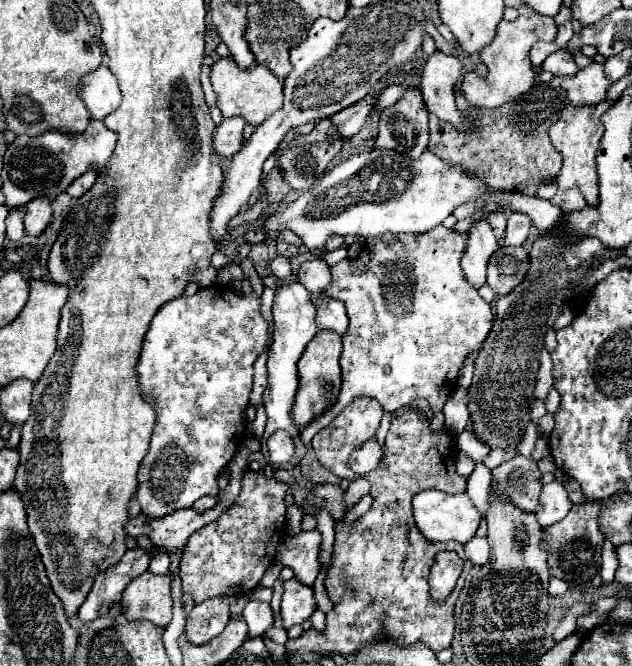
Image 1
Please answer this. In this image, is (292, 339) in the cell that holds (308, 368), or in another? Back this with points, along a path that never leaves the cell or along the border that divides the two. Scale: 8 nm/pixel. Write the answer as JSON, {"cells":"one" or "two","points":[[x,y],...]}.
{"cells":"two","points":[[302,429],[295,424],[294,417],[291,414],[291,410],[294,409],[297,390],[299,389],[298,363],[307,344],[315,337],[318,329]]}

